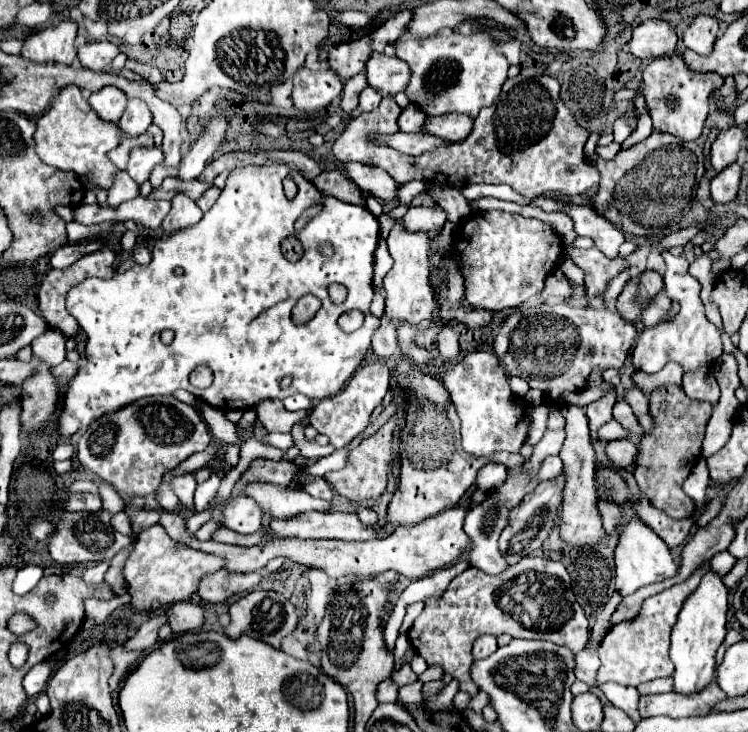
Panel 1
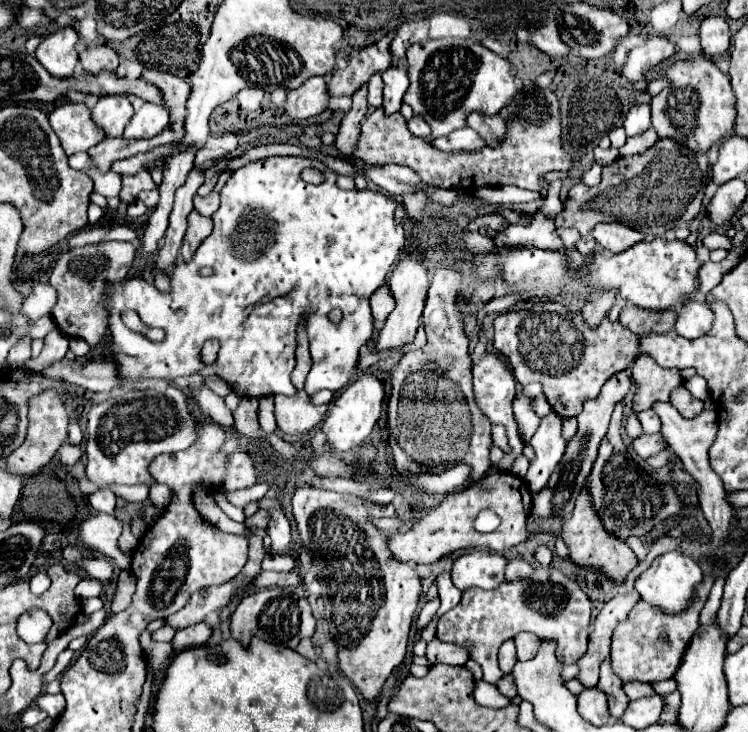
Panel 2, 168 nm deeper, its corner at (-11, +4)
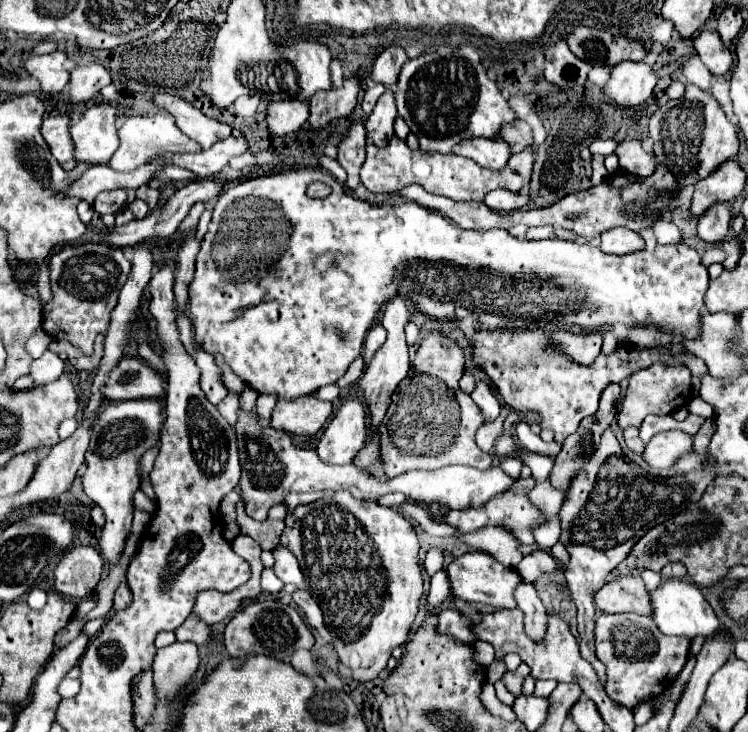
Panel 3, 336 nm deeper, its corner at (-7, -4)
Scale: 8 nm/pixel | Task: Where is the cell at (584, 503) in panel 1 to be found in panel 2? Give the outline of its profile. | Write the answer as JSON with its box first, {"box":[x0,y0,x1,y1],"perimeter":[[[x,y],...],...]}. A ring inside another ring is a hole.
{"box":[562,486,638,584],"perimeter":[[[584,486],[584,492],[580,492],[572,518],[564,522],[562,528],[562,538],[570,550],[570,558],[584,566],[584,568],[598,568],[600,572],[604,572],[608,578],[616,580],[618,584],[624,582],[624,578],[628,576],[628,572],[638,564],[636,554],[630,550],[630,546],[626,542],[622,542],[618,536],[612,536],[612,532],[608,532],[602,524],[602,520],[596,516],[596,508],[592,508],[592,496],[588,496],[588,486]]]}

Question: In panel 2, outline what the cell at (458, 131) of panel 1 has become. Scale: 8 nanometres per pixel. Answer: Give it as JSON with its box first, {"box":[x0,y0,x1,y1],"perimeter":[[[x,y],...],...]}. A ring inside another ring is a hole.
{"box":[466,112,506,146],"perimeter":[[[472,112],[472,114],[468,116],[466,124],[468,124],[472,130],[476,130],[476,132],[486,140],[488,146],[496,146],[496,144],[502,140],[504,132],[506,132],[506,122],[504,122],[504,118],[502,118],[500,114],[484,116],[484,114],[480,114],[480,112]]]}

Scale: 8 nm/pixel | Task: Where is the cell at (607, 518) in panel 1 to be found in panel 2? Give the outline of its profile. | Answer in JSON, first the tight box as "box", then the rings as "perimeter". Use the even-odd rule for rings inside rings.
{"box":[626,537,648,561],"perimeter":[[[629,537],[626,540],[626,543],[634,551],[639,561],[643,561],[646,558],[648,554],[648,549],[640,538]]]}

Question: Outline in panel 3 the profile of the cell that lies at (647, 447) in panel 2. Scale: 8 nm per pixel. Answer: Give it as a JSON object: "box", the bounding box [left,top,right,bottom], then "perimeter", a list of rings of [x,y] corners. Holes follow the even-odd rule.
{"box":[642,430,694,470],"perimeter":[[[668,430],[668,432],[656,434],[648,442],[642,456],[652,468],[664,470],[664,468],[670,468],[678,458],[682,458],[690,452],[694,452],[692,436],[686,432],[680,432],[680,430]]]}

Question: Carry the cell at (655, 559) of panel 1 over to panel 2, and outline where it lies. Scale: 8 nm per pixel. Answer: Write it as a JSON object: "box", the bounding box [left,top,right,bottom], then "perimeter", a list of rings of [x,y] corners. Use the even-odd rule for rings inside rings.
{"box":[634,550,702,614],"perimeter":[[[670,550],[662,556],[654,558],[652,566],[636,578],[634,588],[640,592],[642,600],[648,600],[650,604],[660,606],[668,614],[676,614],[676,612],[682,612],[688,606],[688,602],[694,594],[694,586],[700,584],[700,582],[702,582],[700,566],[690,556],[686,556],[684,552]]]}

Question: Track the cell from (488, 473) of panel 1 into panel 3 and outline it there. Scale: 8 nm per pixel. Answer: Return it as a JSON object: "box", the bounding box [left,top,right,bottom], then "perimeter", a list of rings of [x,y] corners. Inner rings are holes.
{"box":[476,406,511,454],"perimeter":[[[503,406],[500,416],[498,416],[496,420],[484,422],[484,424],[480,426],[480,430],[476,432],[476,444],[478,444],[480,450],[492,454],[492,446],[494,446],[496,438],[498,438],[500,432],[502,432],[502,422],[504,422],[504,418],[506,418],[510,412],[511,408],[509,406]]]}

